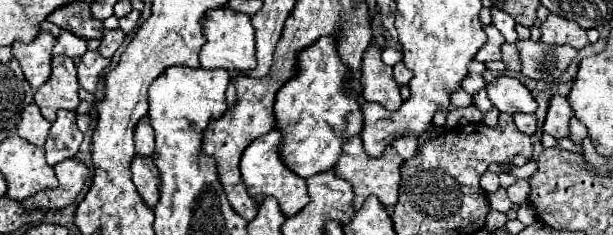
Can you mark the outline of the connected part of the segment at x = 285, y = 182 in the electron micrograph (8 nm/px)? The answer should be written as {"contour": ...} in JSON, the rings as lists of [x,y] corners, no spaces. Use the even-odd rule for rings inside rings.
{"contour":[[[270,130],[266,136],[262,138],[256,138],[242,154],[242,160],[240,160],[240,172],[242,172],[242,178],[244,178],[244,184],[248,186],[248,192],[254,194],[254,198],[258,202],[262,202],[266,196],[274,196],[280,204],[280,210],[284,212],[286,218],[298,214],[308,202],[310,202],[310,196],[308,196],[308,190],[306,190],[306,180],[296,176],[294,172],[290,172],[284,162],[280,160],[280,154],[278,154],[278,144],[282,140],[282,134],[280,130]]]}

